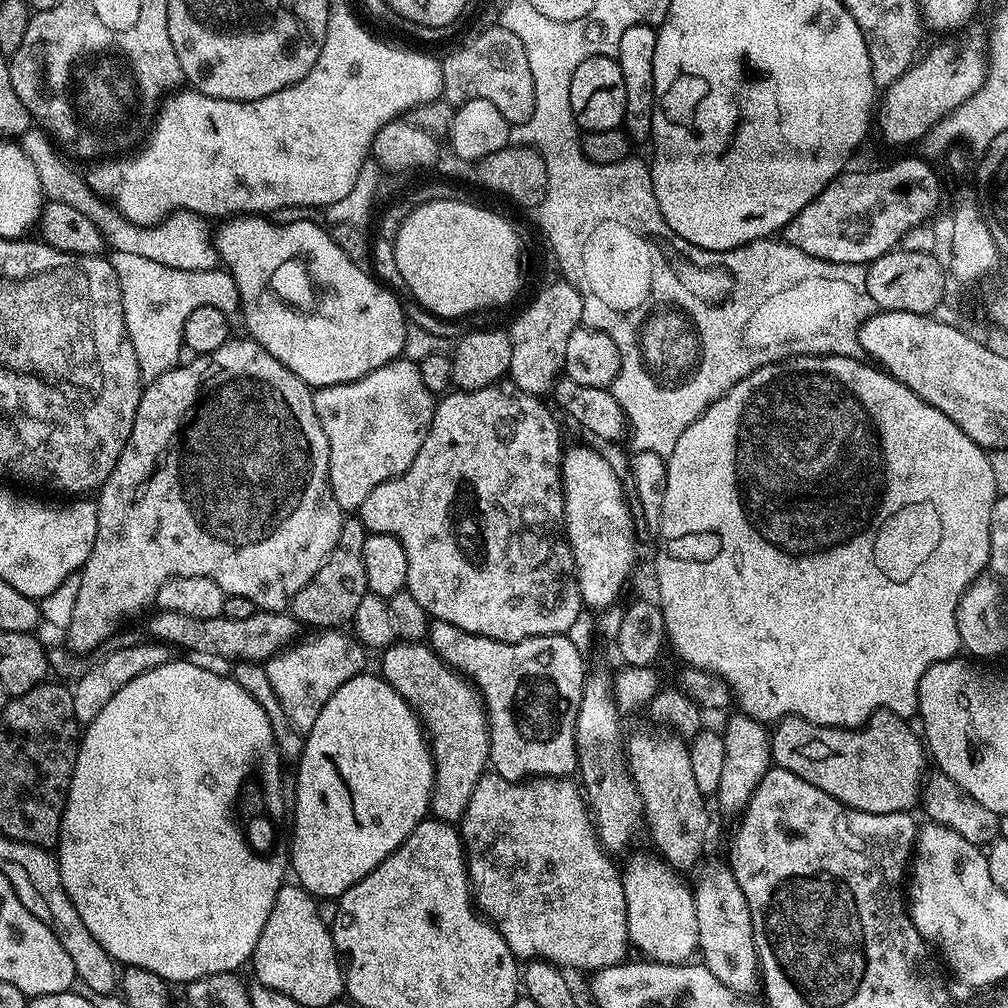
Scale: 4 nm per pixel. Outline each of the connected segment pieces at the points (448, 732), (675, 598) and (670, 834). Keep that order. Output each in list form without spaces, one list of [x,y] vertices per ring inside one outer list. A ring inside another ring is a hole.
[[[397,639],[379,656],[379,675],[416,711],[430,737],[432,762],[436,766],[436,777],[432,780],[431,815],[455,825],[464,819],[470,798],[490,764],[486,701],[468,677],[447,664],[427,643]]]
[[[791,356],[786,362],[767,364],[754,370],[746,378],[728,391],[725,396],[718,398],[700,417],[686,430],[682,430],[682,438],[674,450],[667,456],[668,473],[666,474],[666,499],[662,501],[662,522],[658,543],[660,549],[656,552],[656,588],[660,591],[658,603],[660,613],[664,615],[664,630],[669,641],[674,640],[679,654],[684,658],[685,665],[701,668],[703,672],[718,674],[732,687],[732,695],[739,711],[747,716],[753,716],[761,722],[779,721],[785,716],[800,716],[811,724],[823,724],[833,728],[859,728],[881,708],[889,708],[894,714],[905,718],[917,715],[918,686],[922,674],[930,666],[943,660],[951,660],[961,651],[962,645],[958,634],[956,611],[958,602],[980,572],[988,565],[990,558],[990,510],[994,510],[994,502],[998,495],[994,482],[994,470],[990,470],[990,455],[958,427],[942,410],[930,406],[914,390],[910,390],[902,382],[898,382],[887,372],[863,359],[855,360],[849,356]]]
[[[655,727],[640,728],[633,736],[627,737],[628,773],[642,798],[644,824],[646,832],[648,828],[652,835],[653,846],[664,855],[661,856],[663,863],[676,870],[685,870],[701,859],[704,835],[708,832],[706,798],[694,782],[694,769],[690,767],[685,737],[663,727]]]

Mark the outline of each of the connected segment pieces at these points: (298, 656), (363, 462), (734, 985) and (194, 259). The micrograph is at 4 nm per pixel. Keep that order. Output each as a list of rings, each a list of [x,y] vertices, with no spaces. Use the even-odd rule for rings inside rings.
[[[320,630],[309,640],[290,647],[268,657],[264,669],[270,686],[274,686],[278,694],[278,702],[282,702],[282,710],[286,710],[286,716],[299,732],[307,734],[314,722],[318,722],[318,714],[322,714],[322,706],[330,702],[334,690],[365,671],[369,653],[355,635],[344,630]]]
[[[408,359],[391,360],[389,364],[384,364],[357,380],[345,384],[331,384],[313,391],[314,410],[318,414],[318,422],[326,434],[330,450],[328,481],[332,483],[334,498],[345,514],[355,513],[362,506],[362,502],[370,498],[370,490],[374,490],[374,486],[382,486],[382,482],[402,475],[410,462],[414,462],[418,450],[422,450],[422,442],[432,421],[434,393],[426,390],[419,363],[415,359]]]
[[[723,859],[706,860],[699,865],[700,873],[692,888],[694,914],[698,914],[699,955],[710,974],[714,974],[722,986],[741,994],[752,994],[758,988],[758,961],[746,894],[742,894],[742,886],[738,886],[731,864]]]
[[[38,126],[28,128],[20,136],[21,148],[34,162],[45,197],[52,201],[66,202],[66,206],[73,206],[74,210],[86,214],[98,226],[105,243],[113,251],[143,256],[153,262],[159,262],[178,270],[206,271],[219,265],[219,252],[216,249],[213,235],[210,232],[208,235],[205,217],[181,209],[173,212],[153,228],[138,227],[118,213],[111,203],[102,202],[80,175],[70,170],[64,161],[56,157],[51,143],[53,144],[51,137]]]

